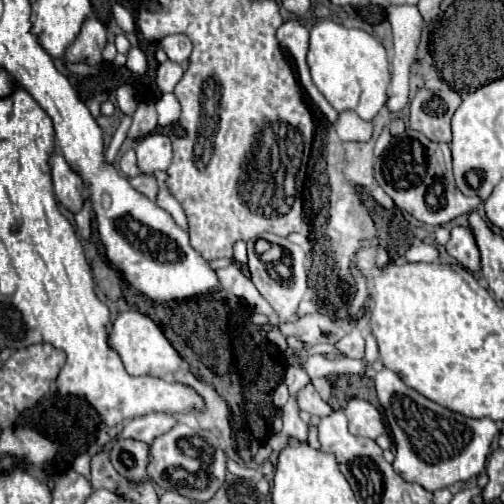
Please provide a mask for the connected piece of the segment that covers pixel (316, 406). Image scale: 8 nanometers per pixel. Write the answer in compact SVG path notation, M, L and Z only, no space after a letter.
M312 385L304 387L300 393L298 393L298 407L308 411L310 415L316 415L316 417L328 417L332 413L332 407L316 393L316 389Z

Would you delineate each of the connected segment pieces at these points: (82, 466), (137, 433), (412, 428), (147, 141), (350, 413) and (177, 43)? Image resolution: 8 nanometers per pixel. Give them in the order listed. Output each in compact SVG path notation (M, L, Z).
M86 451L86 453L82 453L82 455L76 457L76 461L74 461L74 469L76 469L78 473L90 477L90 461L92 461L92 455Z
M148 413L142 417L134 417L130 421L124 423L120 437L132 437L132 439L140 439L144 443L152 443L154 437L170 431L176 425L176 417L168 415L168 413Z
M388 369L378 371L374 383L396 445L396 459L392 465L402 479L436 491L456 481L468 481L472 475L484 471L492 439L498 435L498 425L492 419L470 419L454 413L406 387L402 379Z
M150 133L150 135L142 137L138 141L136 155L138 155L138 165L144 173L168 169L168 165L172 161L170 137L162 135L162 133Z
M352 397L348 401L344 413L348 417L348 429L350 429L352 435L376 439L378 435L384 433L382 415L380 415L380 411L370 401Z
M168 35L168 37L160 39L160 47L166 51L168 59L176 61L176 63L188 61L188 57L192 53L192 43L186 35Z

